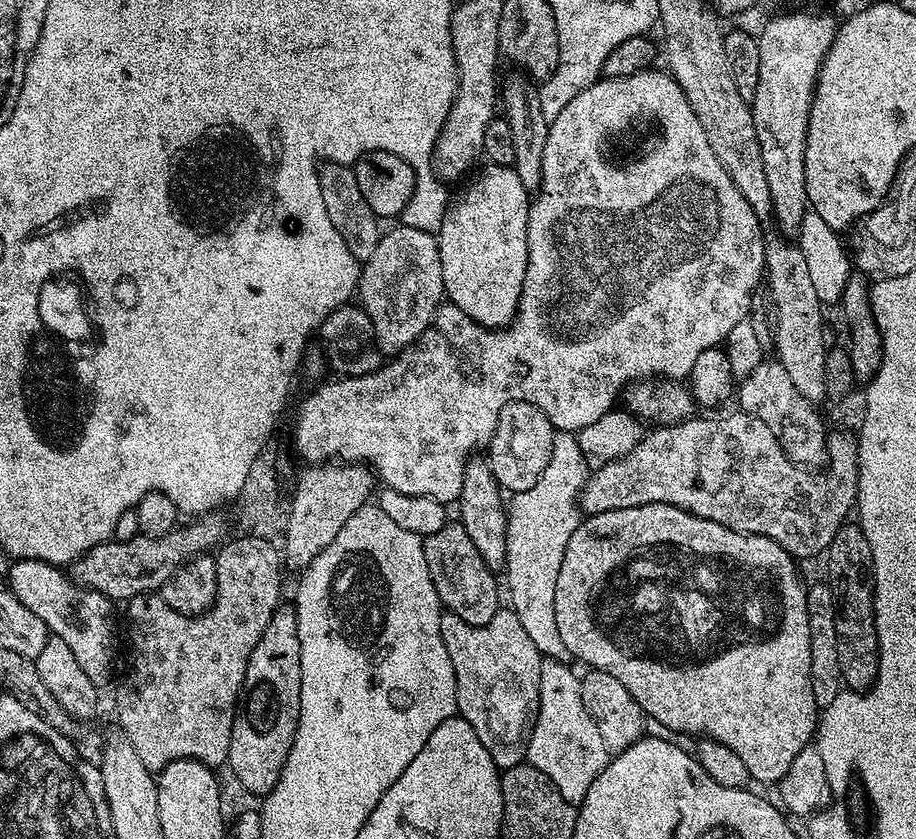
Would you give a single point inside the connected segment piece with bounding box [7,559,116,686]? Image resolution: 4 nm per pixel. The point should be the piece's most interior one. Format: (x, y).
(83, 618)

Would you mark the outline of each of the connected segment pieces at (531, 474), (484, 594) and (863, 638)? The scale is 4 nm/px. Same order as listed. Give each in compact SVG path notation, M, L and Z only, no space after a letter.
M515 400L501 410L498 414L498 426L494 430L494 438L486 449L486 459L488 465L492 467L494 478L505 493L530 490L530 486L534 486L534 482L538 482L538 478L542 478L542 474L546 470L546 462L550 462L550 450L554 446L555 437L556 432L552 423L546 418L544 411L533 401Z
M449 522L438 534L423 537L426 566L436 587L441 605L447 611L458 614L463 622L474 627L486 626L502 608L502 592L496 589L493 569L486 566L478 546L470 540L470 534L458 522Z
M845 522L834 534L826 553L828 559L827 583L832 585L836 599L836 633L838 634L838 666L840 679L851 691L863 692L876 681L878 674L878 634L874 622L874 554L870 554L870 542L859 523Z

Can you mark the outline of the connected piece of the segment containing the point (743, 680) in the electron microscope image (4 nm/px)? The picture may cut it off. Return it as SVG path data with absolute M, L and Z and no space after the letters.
M647 504L646 506L627 508L626 510L610 510L597 516L581 519L579 526L574 530L574 534L570 534L570 542L566 542L566 554L562 554L562 570L558 570L558 587L554 590L554 619L558 621L558 635L561 636L562 642L566 642L569 657L573 661L581 660L582 663L588 664L584 666L589 669L605 672L611 674L614 678L618 678L618 682L622 682L622 686L626 686L626 690L630 690L630 694L634 694L634 702L638 702L638 706L643 710L648 720L662 722L662 726L670 726L670 730L686 732L696 738L708 737L717 740L724 746L728 746L730 750L734 750L738 757L742 758L744 765L750 770L750 774L753 775L757 785L772 784L772 786L776 786L779 785L780 779L786 774L786 770L790 770L790 762L794 762L794 758L798 758L799 751L813 743L818 723L818 709L814 702L814 686L810 686L810 614L806 610L808 588L806 584L800 581L800 572L796 567L798 567L797 561L789 552L782 550L782 546L778 546L778 542L774 542L765 536L735 532L718 522L698 518L678 506Z

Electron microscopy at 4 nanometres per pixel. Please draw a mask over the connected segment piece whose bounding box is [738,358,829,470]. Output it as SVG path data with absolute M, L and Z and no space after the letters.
M764 358L760 365L755 366L747 377L739 381L738 400L739 396L739 411L762 418L762 422L774 430L774 438L778 438L782 450L795 464L816 470L827 461L829 429L824 428L824 420L816 409L819 407L813 401L802 398L794 382L790 382L790 374L782 370L779 360Z

